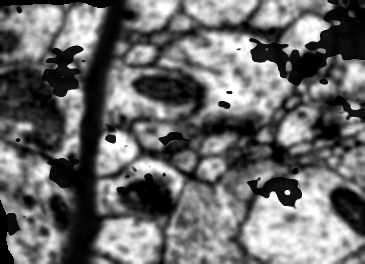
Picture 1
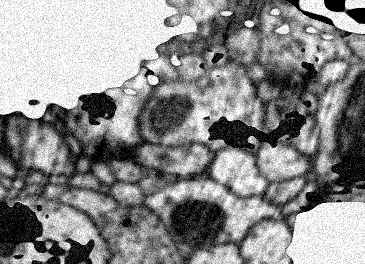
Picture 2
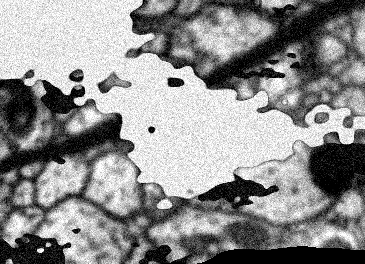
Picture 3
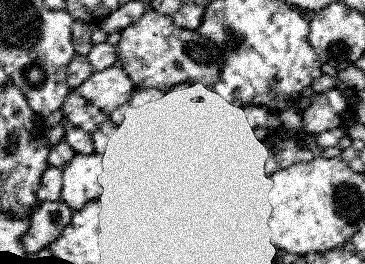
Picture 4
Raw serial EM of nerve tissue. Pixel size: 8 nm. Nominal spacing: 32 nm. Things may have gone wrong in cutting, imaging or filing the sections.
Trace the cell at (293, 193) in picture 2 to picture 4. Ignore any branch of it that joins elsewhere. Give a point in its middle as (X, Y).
(79, 112)

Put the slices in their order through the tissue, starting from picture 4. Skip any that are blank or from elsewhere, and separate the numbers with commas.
4, 3, 1, 2

